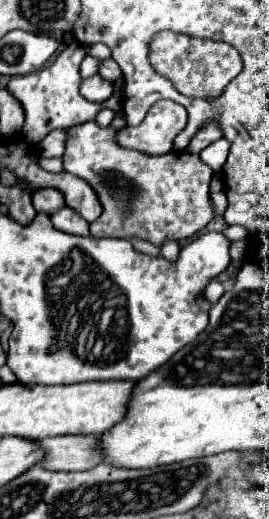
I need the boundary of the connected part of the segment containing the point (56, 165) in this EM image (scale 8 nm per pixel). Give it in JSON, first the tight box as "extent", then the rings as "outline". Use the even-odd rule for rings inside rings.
{"extent":[37,155,63,173],"outline":[[[38,155],[37,161],[38,165],[48,172],[59,173],[63,171],[62,159],[46,159],[46,157]]]}

